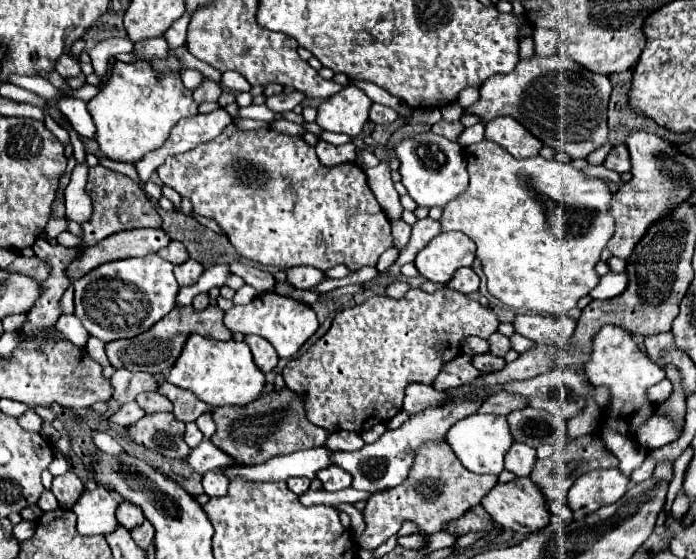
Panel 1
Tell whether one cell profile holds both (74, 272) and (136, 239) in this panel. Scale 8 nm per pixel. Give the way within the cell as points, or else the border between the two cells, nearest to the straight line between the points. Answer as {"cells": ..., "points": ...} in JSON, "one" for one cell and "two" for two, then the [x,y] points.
{"cells":"one","points":[[105,256]]}

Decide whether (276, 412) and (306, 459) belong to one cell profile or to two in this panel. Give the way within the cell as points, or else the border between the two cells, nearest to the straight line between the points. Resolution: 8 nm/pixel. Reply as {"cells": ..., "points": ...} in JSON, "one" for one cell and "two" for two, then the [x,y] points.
{"cells":"two","points":[[241,464],[257,465],[263,462],[267,462],[268,459],[277,456],[292,454],[301,450],[308,450],[311,448],[316,448],[325,445]]}

